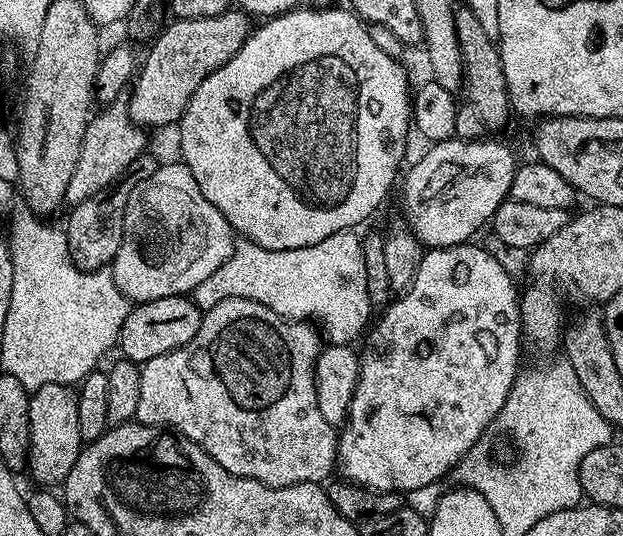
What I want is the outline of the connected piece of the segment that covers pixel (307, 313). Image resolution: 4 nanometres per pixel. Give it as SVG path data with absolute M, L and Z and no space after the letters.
M350 230L337 232L324 238L324 242L316 242L316 246L300 250L264 250L251 240L239 239L228 262L194 288L192 299L205 310L228 298L248 298L276 310L286 320L317 322L330 344L353 345L354 339L367 331L372 314L363 283L362 245L354 235Z

